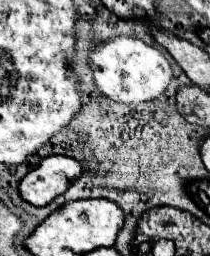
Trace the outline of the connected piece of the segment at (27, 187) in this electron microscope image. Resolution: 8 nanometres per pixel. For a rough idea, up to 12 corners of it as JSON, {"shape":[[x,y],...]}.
{"shape":[[48,156],[18,184],[22,200],[46,206],[82,174],[80,162]]}

